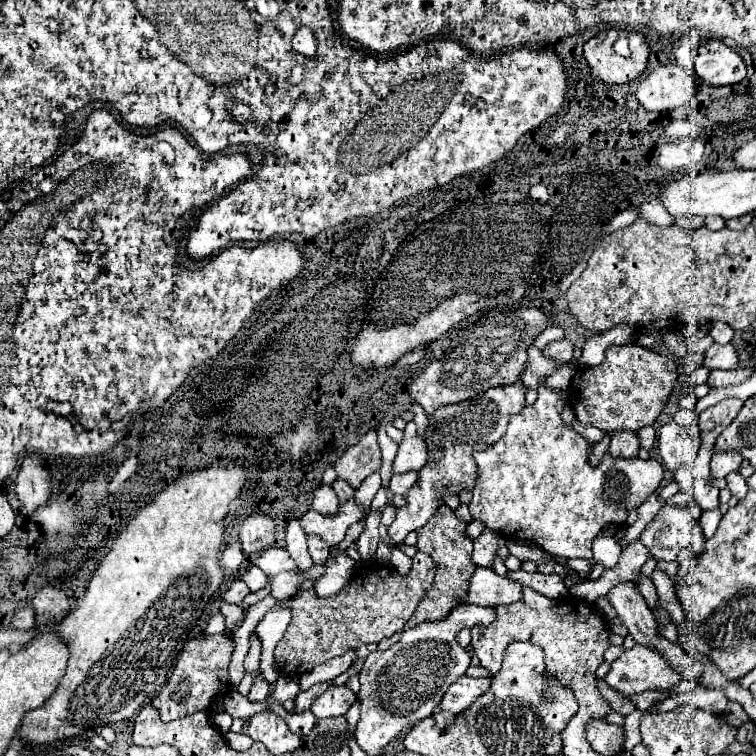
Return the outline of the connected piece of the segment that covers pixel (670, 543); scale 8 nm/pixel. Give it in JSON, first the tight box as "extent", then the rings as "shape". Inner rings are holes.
{"extent":[640,504,704,560],"shape":[[[666,504],[656,518],[644,528],[640,542],[650,550],[656,560],[676,560],[682,548],[692,548],[700,554],[704,548],[702,526],[692,520],[686,506]]]}

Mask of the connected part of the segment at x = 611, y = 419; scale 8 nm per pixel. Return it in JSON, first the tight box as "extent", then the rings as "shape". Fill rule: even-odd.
{"extent":[570,344,676,432],"shape":[[[638,344],[610,346],[602,364],[576,370],[570,382],[572,406],[582,424],[592,424],[604,432],[636,432],[642,426],[654,424],[662,414],[676,378],[676,362],[650,348],[642,348]]]}

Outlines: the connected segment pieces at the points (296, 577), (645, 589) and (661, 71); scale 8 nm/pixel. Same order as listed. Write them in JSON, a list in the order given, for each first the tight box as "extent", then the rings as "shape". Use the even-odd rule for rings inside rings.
[{"extent":[272,568,304,600],"shape":[[[294,568],[290,572],[282,572],[280,576],[272,578],[272,596],[276,600],[288,600],[298,592],[298,586],[304,582],[304,570]]]},{"extent":[638,574,659,609],"shape":[[[642,574],[641,581],[638,584],[638,589],[640,590],[641,595],[650,609],[653,609],[658,605],[659,598],[651,578]]]},{"extent":[636,64,694,110],"shape":[[[676,64],[654,68],[638,86],[636,98],[646,110],[672,110],[694,96],[692,74]]]}]

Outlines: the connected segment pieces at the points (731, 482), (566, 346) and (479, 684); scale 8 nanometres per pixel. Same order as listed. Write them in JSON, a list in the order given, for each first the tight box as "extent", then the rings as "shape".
[{"extent":[726,472,746,500],"shape":[[[740,472],[730,474],[730,476],[726,478],[726,482],[728,482],[728,488],[730,488],[732,496],[736,496],[738,500],[744,498],[744,494],[746,494],[746,480],[740,476]]]},{"extent":[542,340,574,366],"shape":[[[558,340],[558,342],[550,342],[550,344],[542,350],[542,354],[548,356],[550,360],[554,360],[556,364],[564,366],[564,364],[568,364],[568,362],[572,360],[572,356],[574,356],[574,346],[572,346],[572,342],[568,342],[568,340]]]},{"extent":[442,678,490,714],"shape":[[[458,678],[444,694],[442,698],[442,710],[450,714],[464,712],[478,696],[482,696],[490,686],[490,678]]]}]

